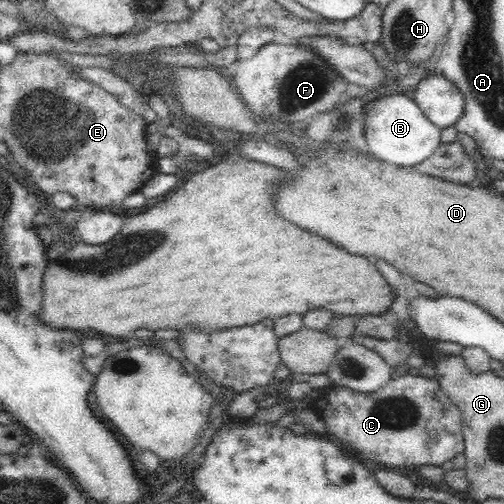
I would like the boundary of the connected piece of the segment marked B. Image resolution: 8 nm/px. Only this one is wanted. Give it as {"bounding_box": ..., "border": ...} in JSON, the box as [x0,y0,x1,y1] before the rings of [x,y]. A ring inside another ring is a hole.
{"bounding_box":[362,93,441,168],"border":[[[384,93],[374,97],[371,104],[362,105],[364,123],[362,130],[370,148],[378,160],[402,168],[413,168],[424,162],[441,145],[438,128],[418,106],[415,100],[401,93]]]}

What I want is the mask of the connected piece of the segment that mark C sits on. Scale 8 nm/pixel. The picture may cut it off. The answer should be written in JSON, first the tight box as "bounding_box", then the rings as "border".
{"bounding_box":[308,374,465,468],"border":[[[406,374],[390,380],[384,388],[373,393],[362,394],[342,386],[328,386],[326,393],[308,408],[325,422],[325,431],[332,434],[338,442],[352,446],[362,458],[382,462],[388,466],[411,468],[420,465],[442,466],[465,450],[465,430],[460,410],[442,392],[439,381],[420,375]]]}

